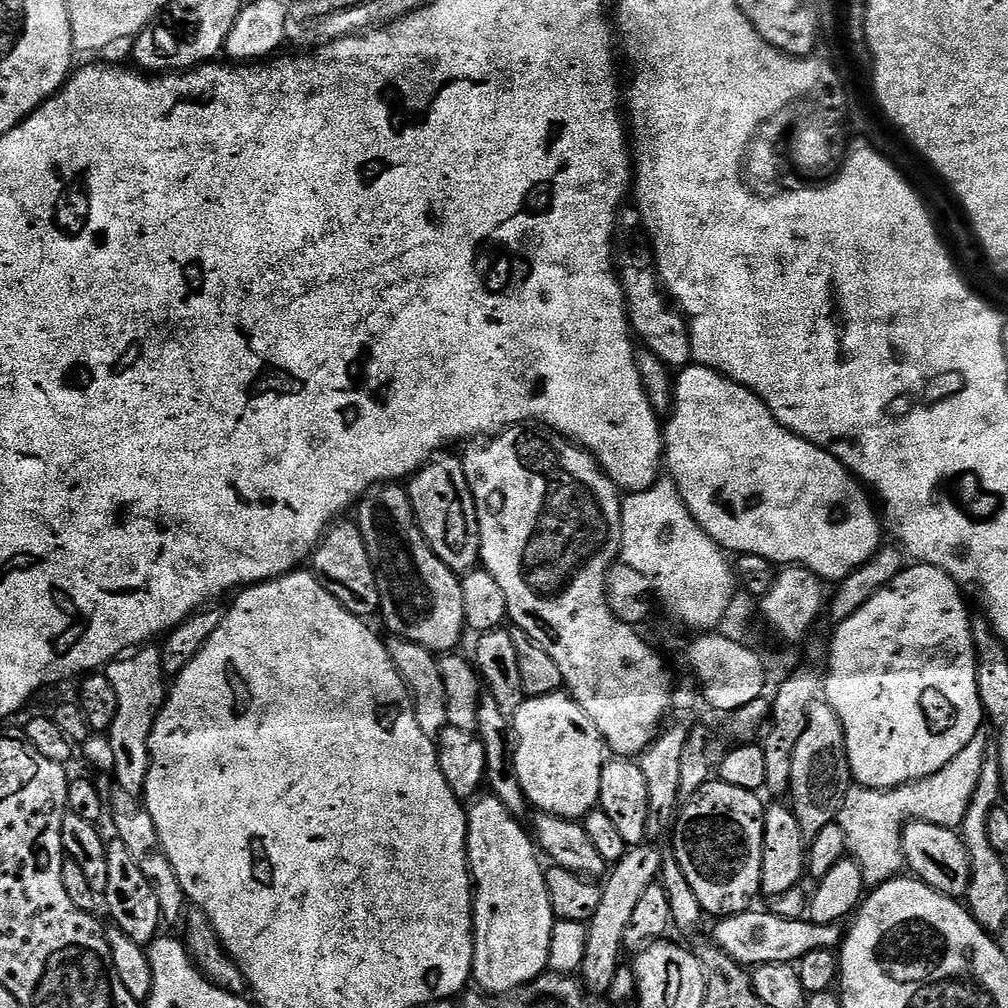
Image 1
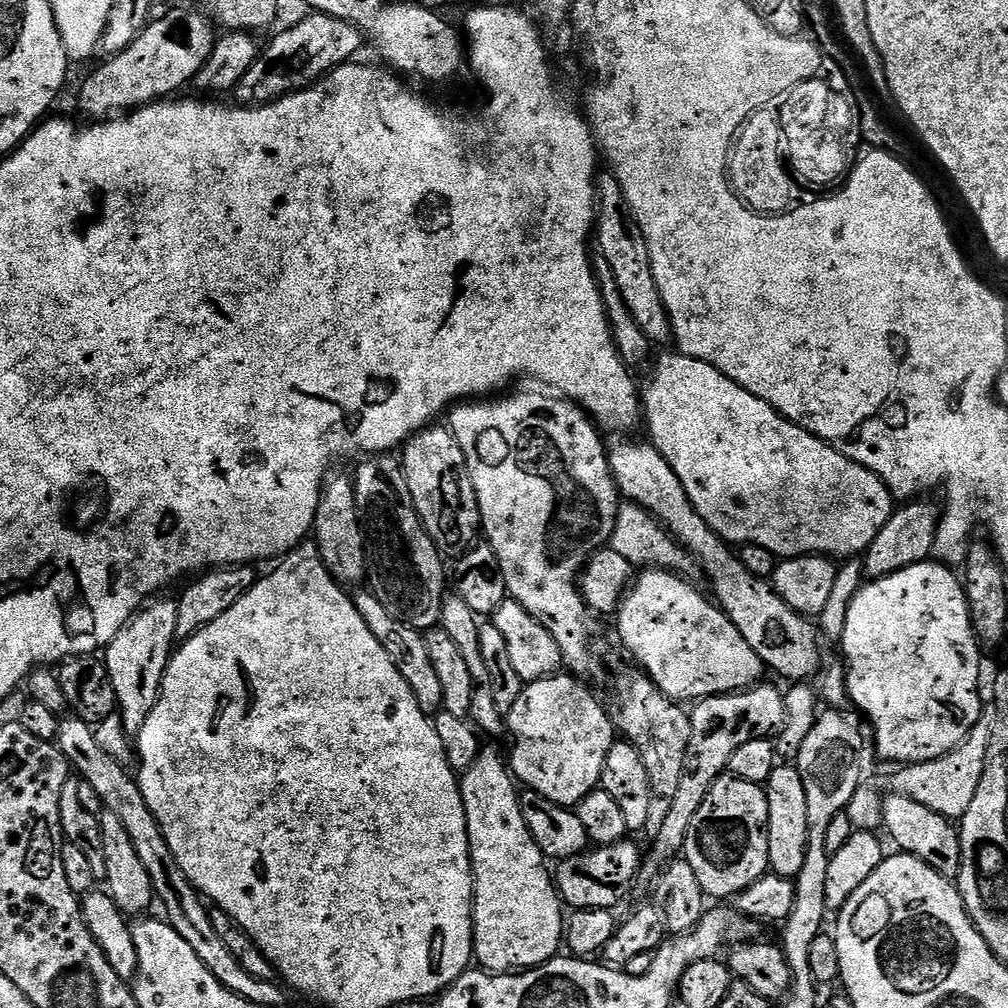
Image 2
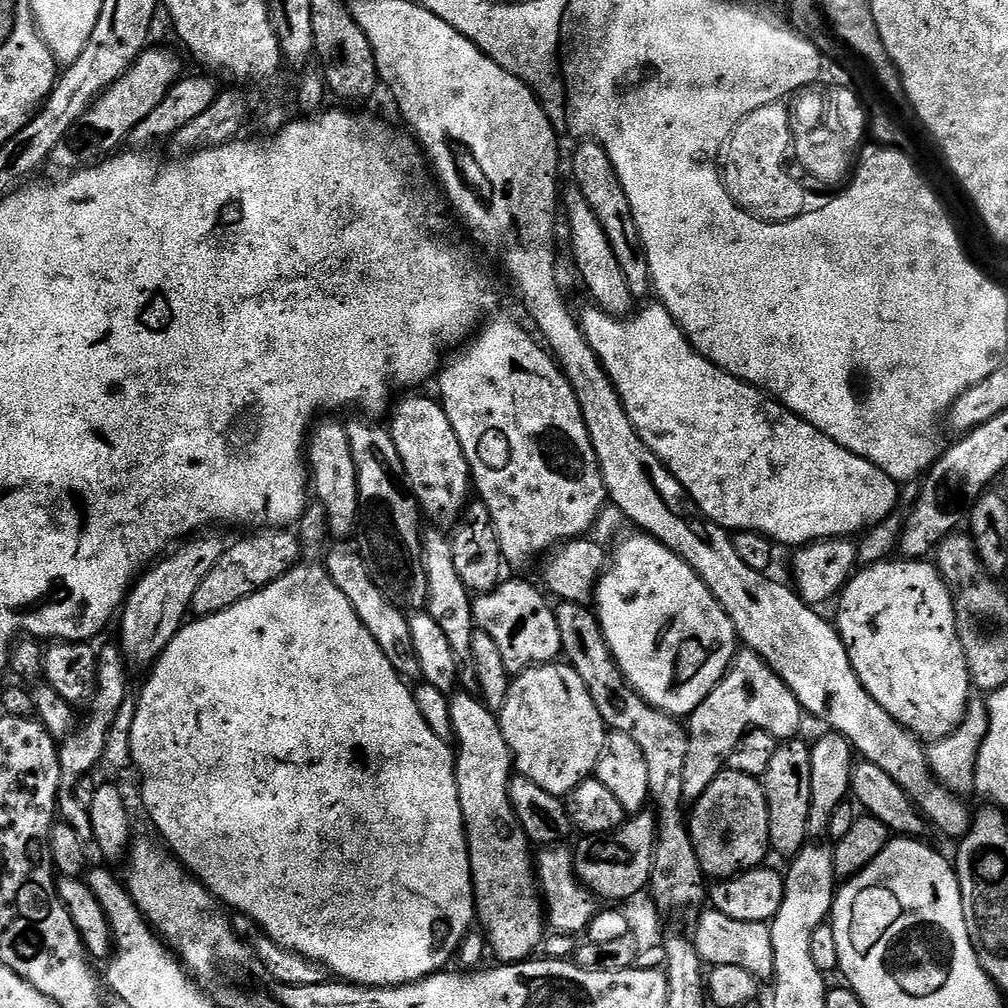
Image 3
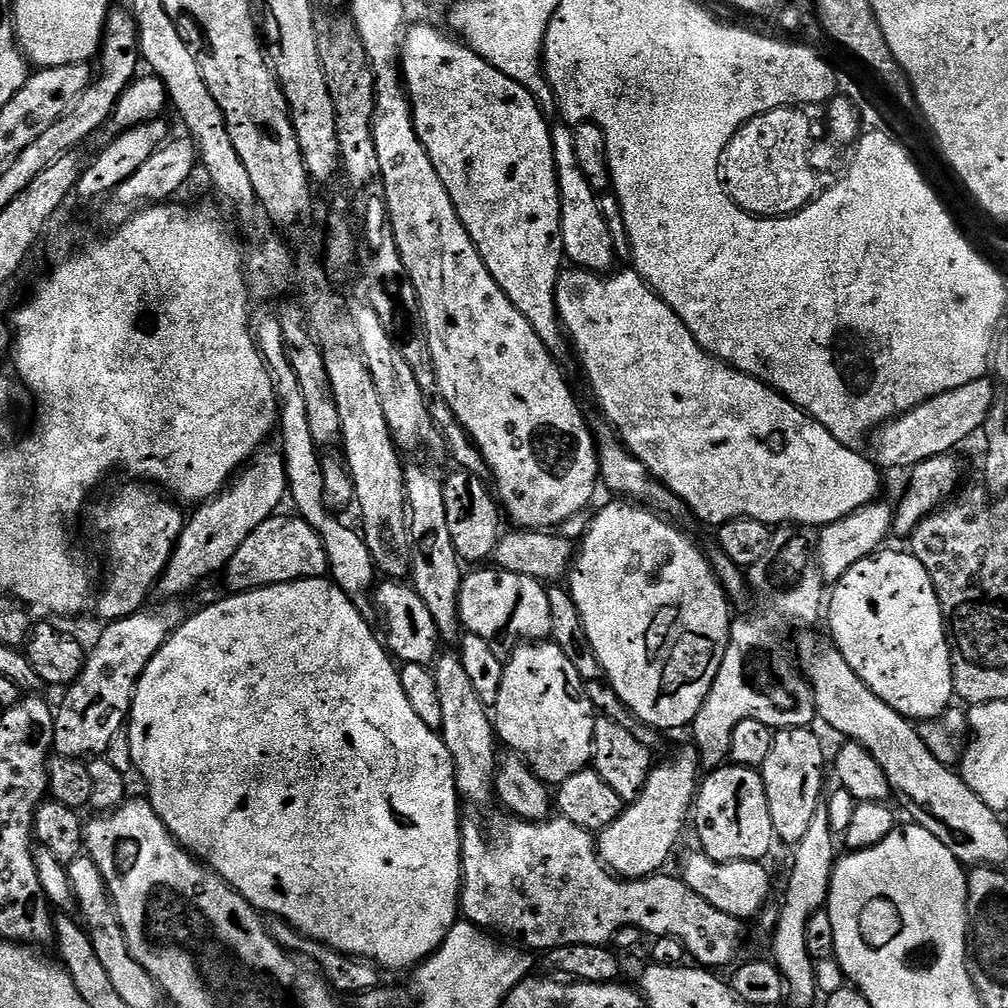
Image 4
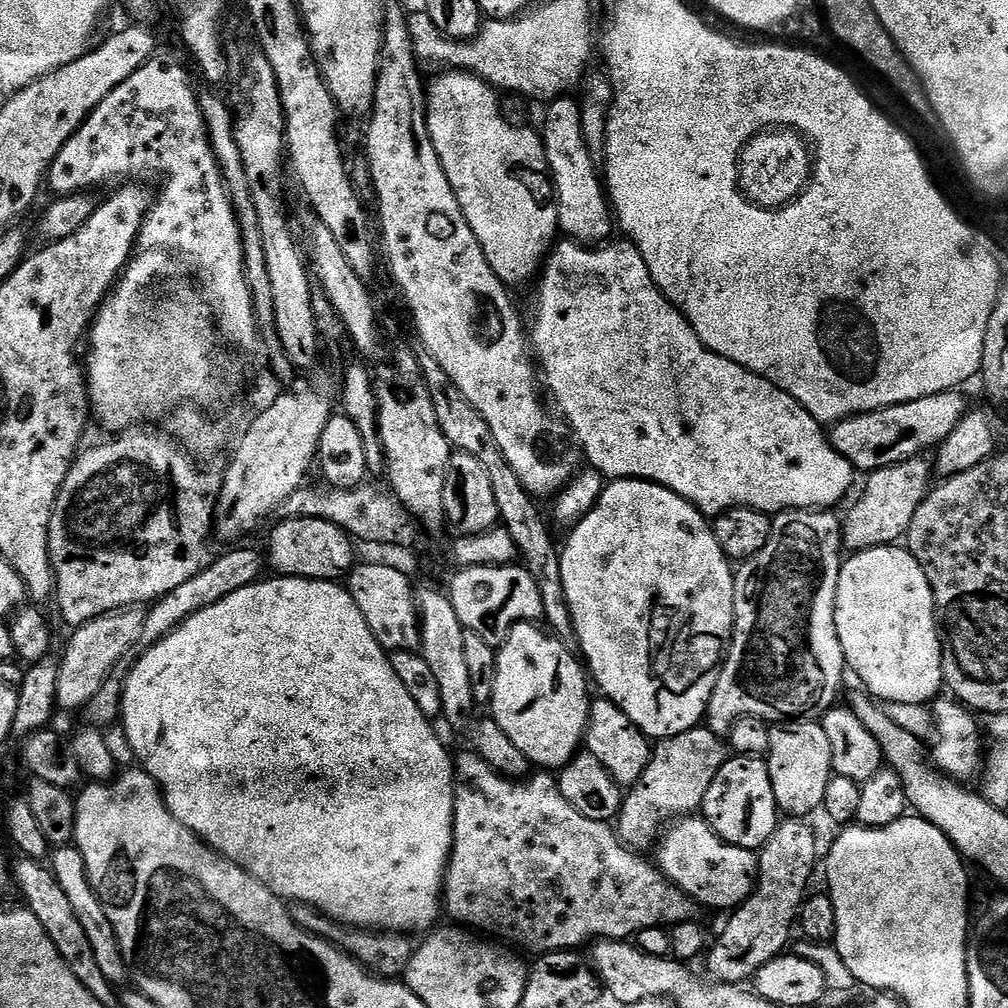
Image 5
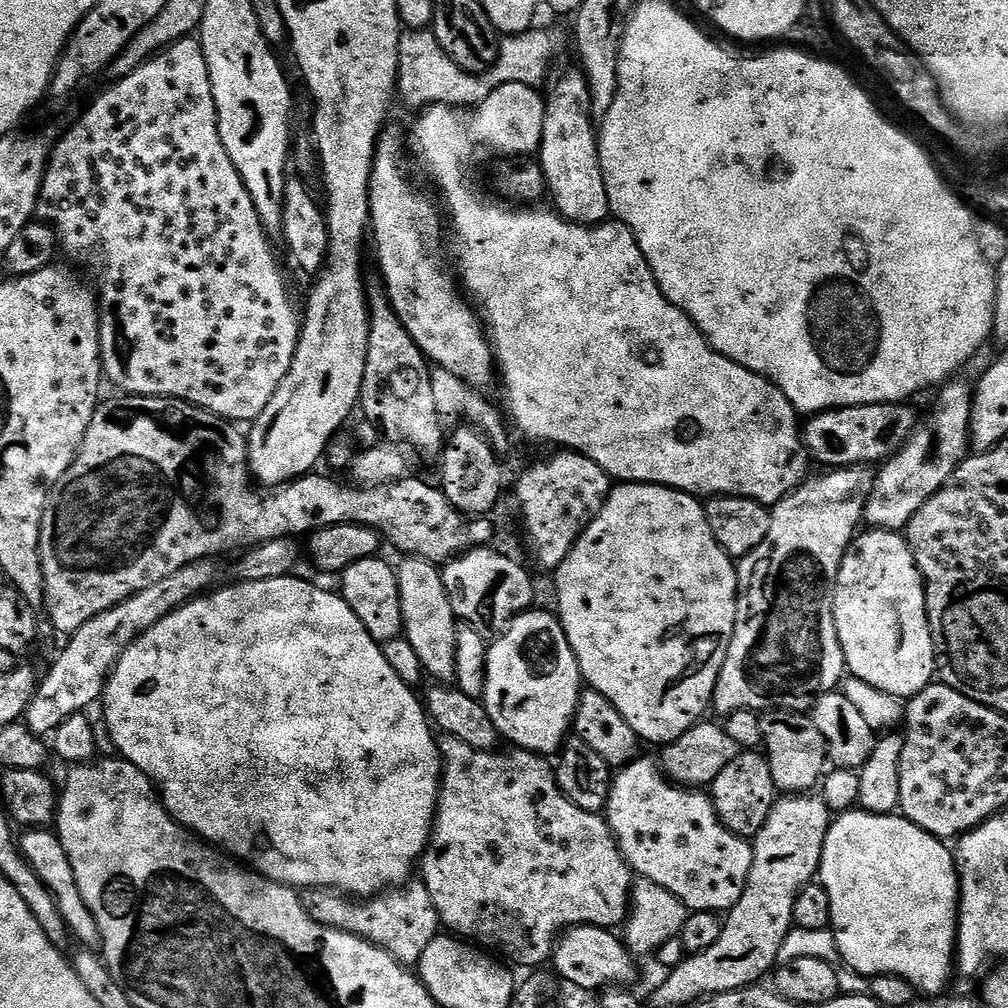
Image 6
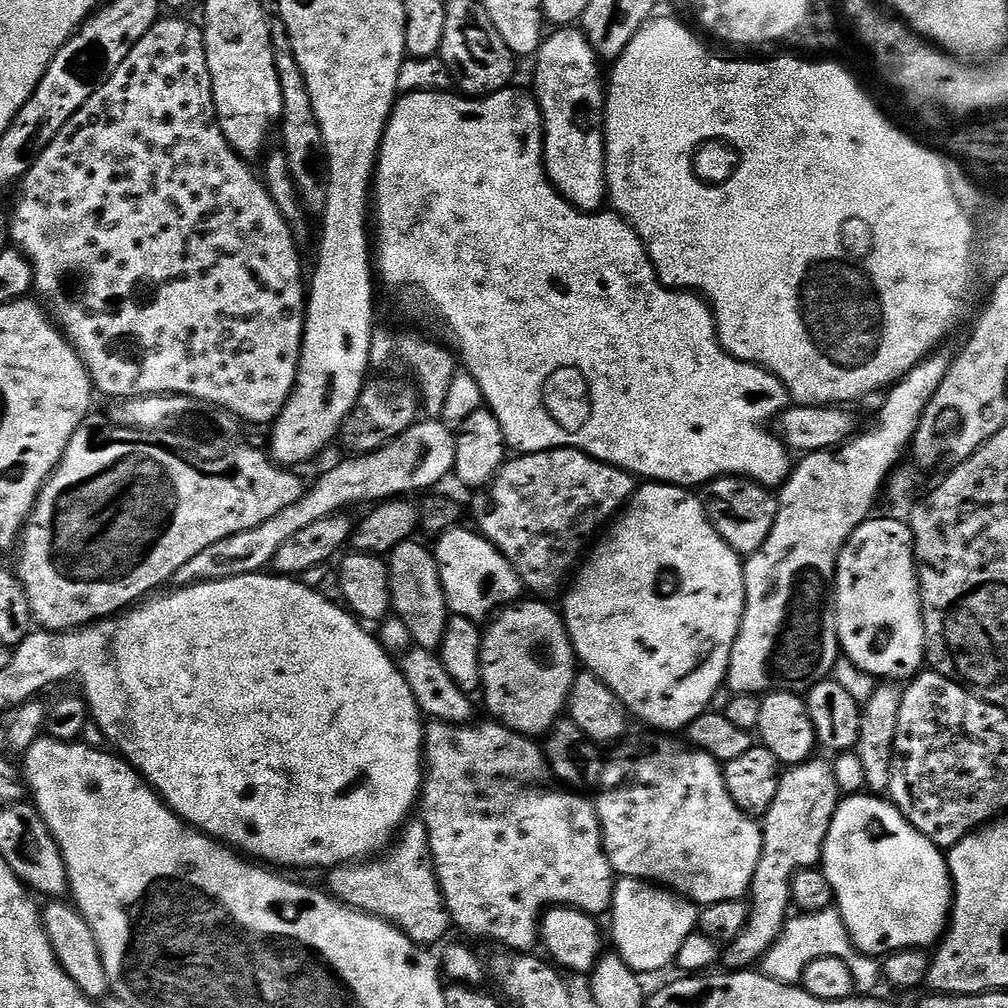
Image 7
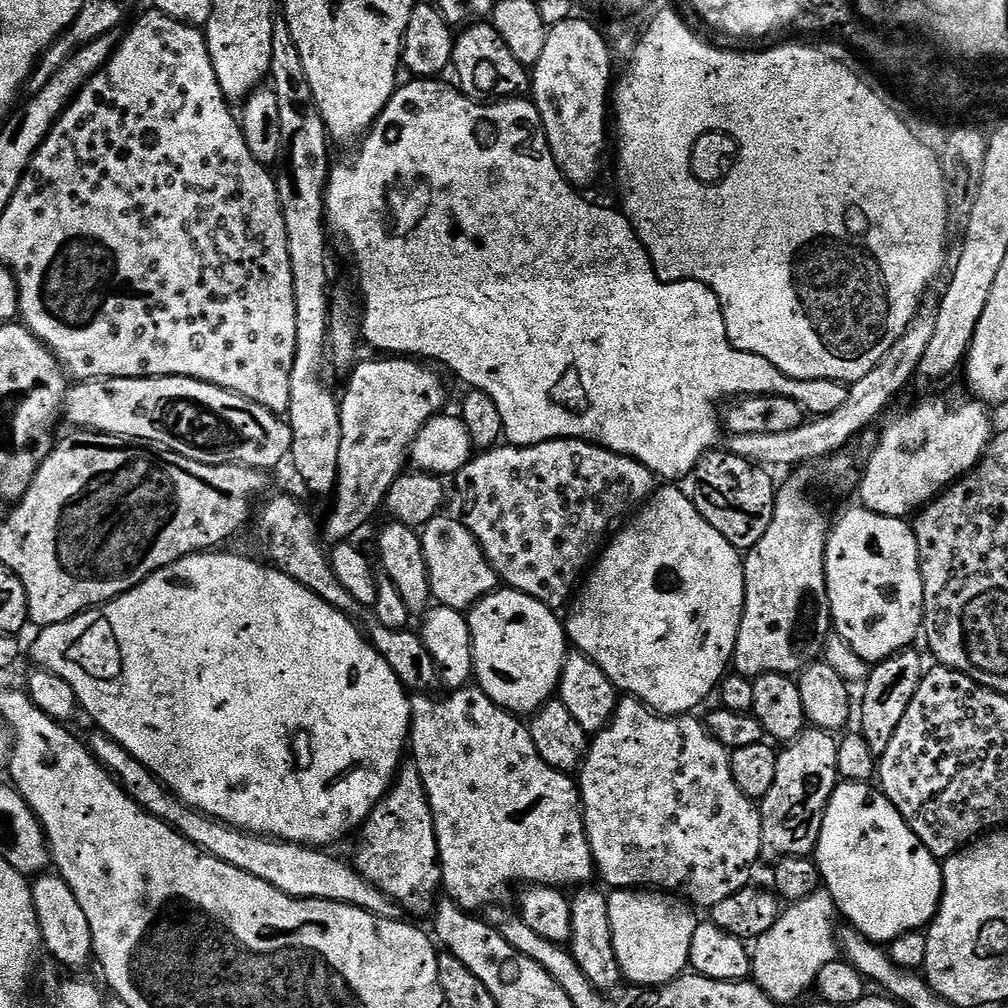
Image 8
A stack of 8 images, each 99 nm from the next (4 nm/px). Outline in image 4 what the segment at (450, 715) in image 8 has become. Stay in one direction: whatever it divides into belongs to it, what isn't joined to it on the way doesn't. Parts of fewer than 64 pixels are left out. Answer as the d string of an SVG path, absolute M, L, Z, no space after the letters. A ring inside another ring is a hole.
M559 814L553 815L546 820L518 820L515 818L504 818L508 820L500 820L493 826L489 832L484 832L484 828L474 821L465 819L462 824L462 839L460 842L460 858L462 861L462 883L460 885L460 907L462 916L467 923L476 924L478 927L491 930L493 933L501 934L505 932L508 936L513 936L525 949L531 950L536 954L547 954L553 948L561 948L567 944L585 944L586 946L608 946L624 927L636 927L641 932L652 938L662 936L673 936L678 938L684 944L685 953L689 957L692 956L697 965L703 966L709 970L721 970L727 964L735 965L741 959L740 951L744 948L744 928L745 921L734 918L730 914L722 914L722 910L714 910L714 906L710 906L710 902L706 902L706 898L698 898L698 894L694 894L694 890L690 890L690 886L685 884L679 875L668 876L669 874L657 874L647 876L645 880L626 880L616 875L611 868L607 868L600 859L600 851L596 849L597 837L591 832L587 832L582 826L574 826L574 822L570 822L564 816Z

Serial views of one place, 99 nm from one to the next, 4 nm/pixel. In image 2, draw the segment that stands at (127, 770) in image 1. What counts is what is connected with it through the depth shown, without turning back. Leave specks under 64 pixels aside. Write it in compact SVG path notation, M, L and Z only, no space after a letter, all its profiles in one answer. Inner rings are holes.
M164 598L153 599L141 608L126 626L122 626L122 630L118 630L116 637L102 652L104 665L114 686L118 713L130 734L138 734L142 726L146 726L146 718L150 718L150 710L154 710L160 697L160 687L168 669L168 661L171 660L174 645L177 643L176 600L160 599Z

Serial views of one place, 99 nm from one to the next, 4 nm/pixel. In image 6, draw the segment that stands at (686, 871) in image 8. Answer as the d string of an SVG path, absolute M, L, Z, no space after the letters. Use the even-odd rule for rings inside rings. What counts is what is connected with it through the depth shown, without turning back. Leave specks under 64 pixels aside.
M637 758L615 773L606 819L633 873L670 890L689 912L727 914L742 898L754 862L753 845L724 827L707 791L669 780L655 759Z

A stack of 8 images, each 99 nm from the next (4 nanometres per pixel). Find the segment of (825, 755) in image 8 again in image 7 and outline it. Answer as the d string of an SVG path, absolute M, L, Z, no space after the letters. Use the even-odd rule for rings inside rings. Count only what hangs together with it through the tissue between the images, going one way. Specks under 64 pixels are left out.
M810 759L805 764L789 767L781 775L778 794L774 794L770 810L762 817L764 845L752 883L748 921L741 936L723 949L722 964L724 960L725 969L751 969L759 965L770 946L776 944L784 922L790 916L790 882L796 872L815 868L821 863L830 822L841 799L840 787L834 782L832 765L827 759Z

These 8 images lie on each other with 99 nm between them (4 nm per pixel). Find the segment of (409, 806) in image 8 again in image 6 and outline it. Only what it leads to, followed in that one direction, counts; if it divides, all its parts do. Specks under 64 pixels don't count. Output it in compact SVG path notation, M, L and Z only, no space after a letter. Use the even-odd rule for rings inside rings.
M420 878L389 887L379 896L353 898L335 890L308 890L302 899L308 913L318 922L360 936L379 948L387 948L392 957L405 966L419 965L422 954L426 954L426 946L430 946L430 942L442 932L434 898L430 898L430 890L426 890Z

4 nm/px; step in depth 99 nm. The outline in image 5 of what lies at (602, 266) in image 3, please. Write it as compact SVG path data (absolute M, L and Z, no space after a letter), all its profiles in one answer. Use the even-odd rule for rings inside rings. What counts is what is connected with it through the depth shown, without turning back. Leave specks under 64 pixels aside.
M557 98L545 107L548 109L544 112L544 128L542 127L544 153L548 159L548 171L560 219L559 231L578 244L600 246L611 237L608 235L612 228L614 232L614 213L597 161L590 150L586 150L586 142L582 138L580 105L575 99L564 99Z

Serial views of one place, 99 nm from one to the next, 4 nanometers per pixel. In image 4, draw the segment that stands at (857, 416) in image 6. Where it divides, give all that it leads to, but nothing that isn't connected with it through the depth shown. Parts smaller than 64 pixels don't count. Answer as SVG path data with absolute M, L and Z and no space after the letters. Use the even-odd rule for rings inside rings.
M988 378L966 382L966 386L946 390L946 394L938 394L922 402L914 410L904 412L896 419L888 421L875 437L875 440L877 439L875 463L884 470L887 468L911 470L914 465L922 463L926 458L949 455L956 450L952 448L958 447L967 436L972 436L975 432L977 435L983 429L990 410L998 403L995 386L997 387Z

